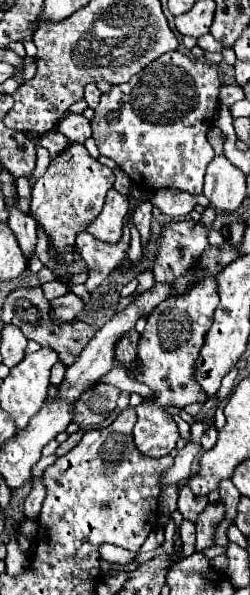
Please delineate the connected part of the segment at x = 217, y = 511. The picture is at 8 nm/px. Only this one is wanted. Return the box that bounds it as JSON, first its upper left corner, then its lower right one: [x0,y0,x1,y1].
[195,502,225,552]

